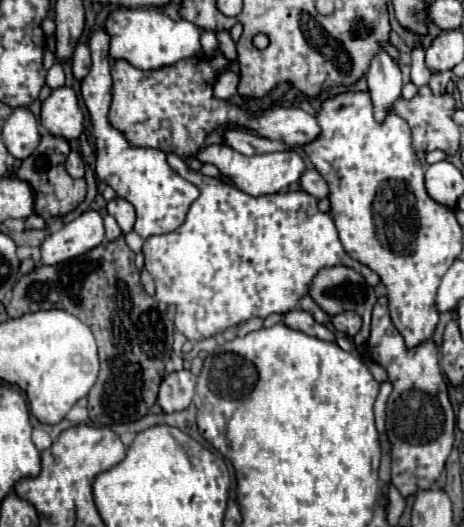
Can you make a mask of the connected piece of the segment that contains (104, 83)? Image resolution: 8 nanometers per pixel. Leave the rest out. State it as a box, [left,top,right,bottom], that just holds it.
[81,29,199,239]

